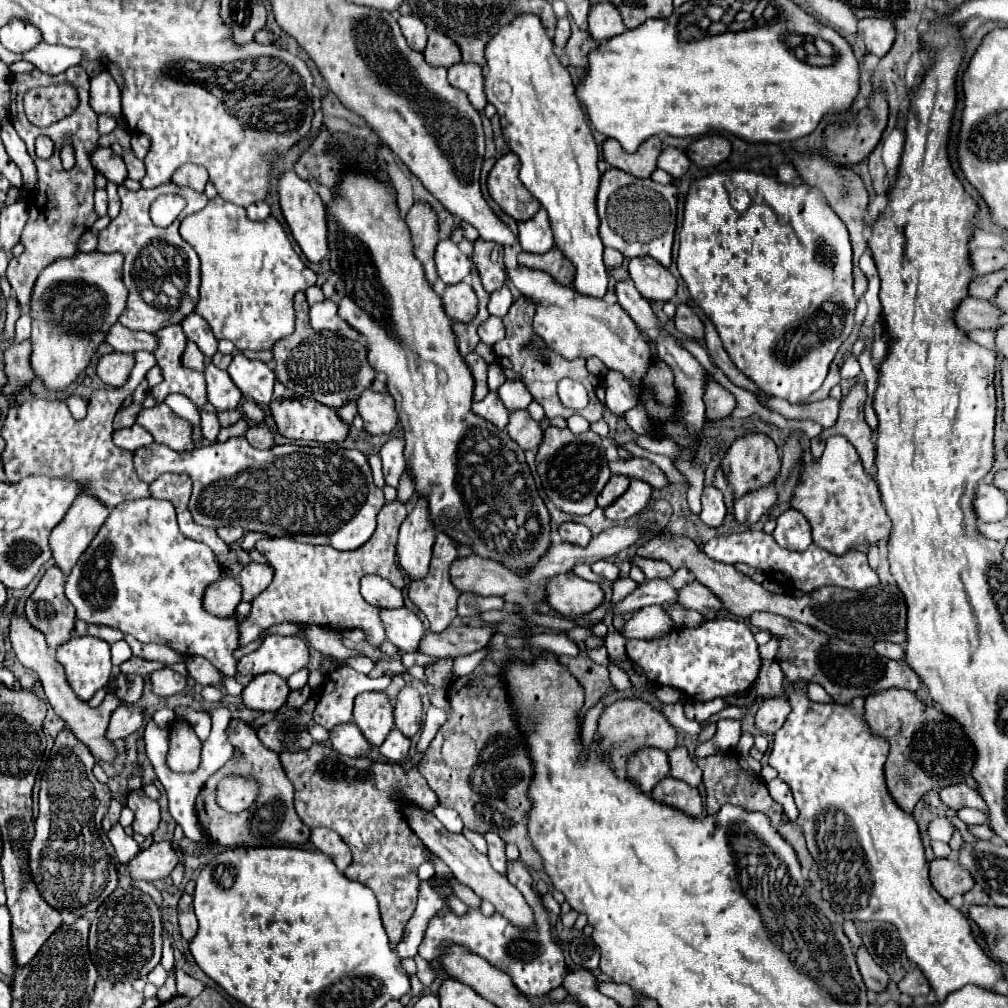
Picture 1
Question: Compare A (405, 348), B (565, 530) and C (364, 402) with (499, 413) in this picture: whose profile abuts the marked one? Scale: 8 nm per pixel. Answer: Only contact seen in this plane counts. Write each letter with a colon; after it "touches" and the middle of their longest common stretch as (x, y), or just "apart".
A: touches (485, 419)
B: apart
C: apart

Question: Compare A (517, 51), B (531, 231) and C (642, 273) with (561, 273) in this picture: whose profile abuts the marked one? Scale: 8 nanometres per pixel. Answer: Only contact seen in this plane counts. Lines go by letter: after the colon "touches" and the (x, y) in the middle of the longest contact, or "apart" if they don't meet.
A: touches (569, 262)
B: touches (538, 253)
C: apart

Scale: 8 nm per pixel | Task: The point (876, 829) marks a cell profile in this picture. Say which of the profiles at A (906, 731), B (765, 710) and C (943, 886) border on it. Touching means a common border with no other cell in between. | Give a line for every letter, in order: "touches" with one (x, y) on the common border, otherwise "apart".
A: touches (884, 764)
B: touches (788, 712)
C: touches (934, 887)

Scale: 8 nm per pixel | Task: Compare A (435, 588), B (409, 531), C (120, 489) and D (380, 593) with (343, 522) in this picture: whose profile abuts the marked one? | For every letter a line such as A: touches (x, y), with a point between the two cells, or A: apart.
A: apart
B: apart
C: touches (136, 472)
D: apart

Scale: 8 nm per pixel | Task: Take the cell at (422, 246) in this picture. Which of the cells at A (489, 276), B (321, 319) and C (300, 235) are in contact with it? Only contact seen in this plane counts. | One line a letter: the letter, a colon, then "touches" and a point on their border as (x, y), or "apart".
A: apart
B: apart
C: apart

